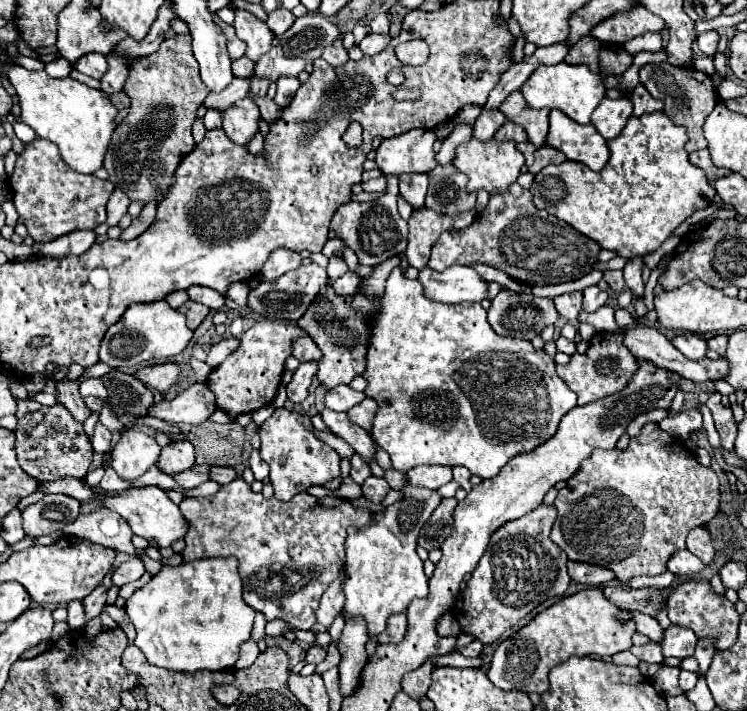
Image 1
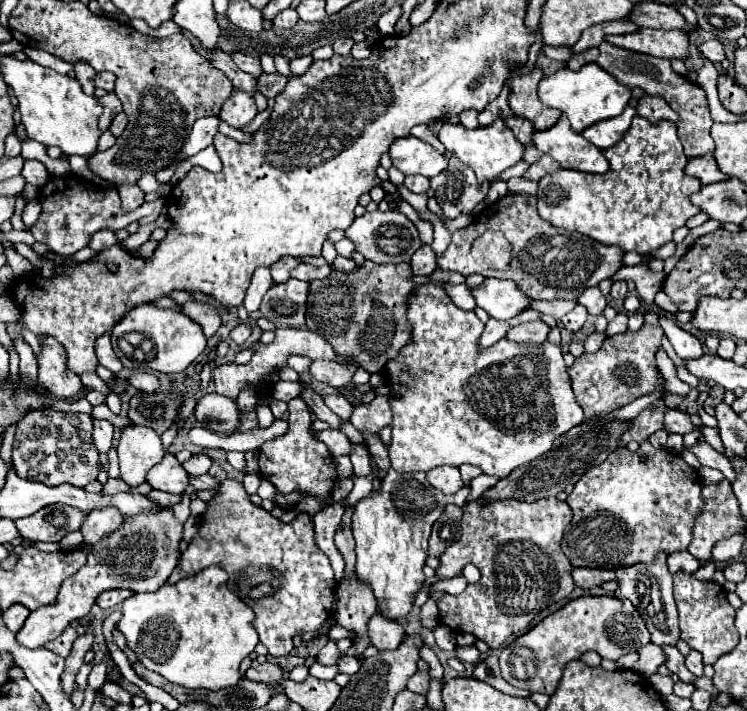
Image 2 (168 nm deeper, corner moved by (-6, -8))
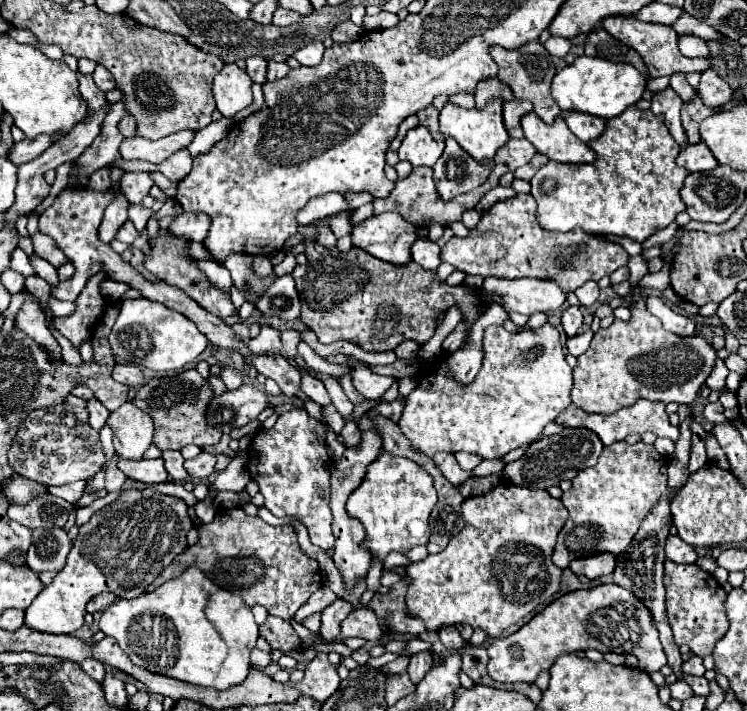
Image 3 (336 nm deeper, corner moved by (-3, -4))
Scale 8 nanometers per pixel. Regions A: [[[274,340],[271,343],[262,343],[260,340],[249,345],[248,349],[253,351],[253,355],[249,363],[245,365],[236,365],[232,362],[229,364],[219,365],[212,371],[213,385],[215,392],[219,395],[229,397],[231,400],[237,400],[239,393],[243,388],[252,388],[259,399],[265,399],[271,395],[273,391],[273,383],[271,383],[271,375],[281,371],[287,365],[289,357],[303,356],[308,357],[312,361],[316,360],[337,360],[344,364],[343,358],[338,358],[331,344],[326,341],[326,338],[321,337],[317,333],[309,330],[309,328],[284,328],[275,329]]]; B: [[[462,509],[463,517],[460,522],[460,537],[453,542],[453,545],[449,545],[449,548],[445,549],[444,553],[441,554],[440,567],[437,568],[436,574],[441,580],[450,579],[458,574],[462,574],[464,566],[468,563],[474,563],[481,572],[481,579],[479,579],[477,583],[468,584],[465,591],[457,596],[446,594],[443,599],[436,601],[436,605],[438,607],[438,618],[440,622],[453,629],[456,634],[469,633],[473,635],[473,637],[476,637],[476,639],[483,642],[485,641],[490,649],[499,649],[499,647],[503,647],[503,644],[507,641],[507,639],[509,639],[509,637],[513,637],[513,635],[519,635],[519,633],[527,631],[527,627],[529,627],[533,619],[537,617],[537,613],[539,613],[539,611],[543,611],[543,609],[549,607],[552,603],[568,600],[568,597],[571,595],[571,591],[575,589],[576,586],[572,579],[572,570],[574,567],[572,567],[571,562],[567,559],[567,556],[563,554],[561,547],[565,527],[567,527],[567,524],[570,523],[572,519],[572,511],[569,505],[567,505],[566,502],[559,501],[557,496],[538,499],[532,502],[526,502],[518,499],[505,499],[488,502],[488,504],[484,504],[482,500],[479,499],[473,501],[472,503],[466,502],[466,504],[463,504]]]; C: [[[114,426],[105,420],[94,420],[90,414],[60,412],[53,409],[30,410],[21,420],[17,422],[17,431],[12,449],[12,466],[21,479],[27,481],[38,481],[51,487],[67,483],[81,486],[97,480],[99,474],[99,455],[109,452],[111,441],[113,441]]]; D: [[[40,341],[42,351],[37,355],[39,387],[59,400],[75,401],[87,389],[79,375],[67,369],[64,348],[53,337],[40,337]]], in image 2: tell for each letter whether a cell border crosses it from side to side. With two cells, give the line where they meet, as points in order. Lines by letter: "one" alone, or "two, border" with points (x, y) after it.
A: one
B: one
C: two, border (94, 420), (92, 422), (91, 438), (94, 446), (100, 453)
D: one

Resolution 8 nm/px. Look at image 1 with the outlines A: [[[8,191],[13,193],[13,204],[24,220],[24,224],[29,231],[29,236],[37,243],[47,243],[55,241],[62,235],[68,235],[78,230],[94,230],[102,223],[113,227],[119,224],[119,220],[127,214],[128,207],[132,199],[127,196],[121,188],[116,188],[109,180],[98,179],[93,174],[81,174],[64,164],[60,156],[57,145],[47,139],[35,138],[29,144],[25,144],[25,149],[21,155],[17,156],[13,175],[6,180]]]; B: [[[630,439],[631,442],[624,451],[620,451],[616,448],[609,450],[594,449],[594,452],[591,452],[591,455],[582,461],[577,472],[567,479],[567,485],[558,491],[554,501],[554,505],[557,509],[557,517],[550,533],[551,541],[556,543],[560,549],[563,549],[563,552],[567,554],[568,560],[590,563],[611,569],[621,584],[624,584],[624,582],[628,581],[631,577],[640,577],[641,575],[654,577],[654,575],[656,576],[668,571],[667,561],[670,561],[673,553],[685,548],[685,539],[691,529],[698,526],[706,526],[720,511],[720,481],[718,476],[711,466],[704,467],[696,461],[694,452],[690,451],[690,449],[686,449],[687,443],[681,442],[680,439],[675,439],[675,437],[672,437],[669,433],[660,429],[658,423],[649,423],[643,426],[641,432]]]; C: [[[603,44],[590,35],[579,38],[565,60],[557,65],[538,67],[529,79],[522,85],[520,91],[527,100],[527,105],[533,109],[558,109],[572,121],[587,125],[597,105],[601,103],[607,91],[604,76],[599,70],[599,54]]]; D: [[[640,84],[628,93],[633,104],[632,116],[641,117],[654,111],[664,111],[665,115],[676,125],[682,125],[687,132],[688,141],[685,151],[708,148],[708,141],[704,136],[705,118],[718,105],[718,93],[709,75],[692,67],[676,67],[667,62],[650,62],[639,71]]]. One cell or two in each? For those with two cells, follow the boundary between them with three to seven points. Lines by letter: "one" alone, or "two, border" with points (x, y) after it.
A: two, border (115, 187), (110, 193), (105, 206), (106, 222)
B: one
C: two, border (564, 61), (571, 64), (586, 64), (591, 69), (599, 72)
D: two, border (640, 84), (651, 95), (662, 102), (663, 109)

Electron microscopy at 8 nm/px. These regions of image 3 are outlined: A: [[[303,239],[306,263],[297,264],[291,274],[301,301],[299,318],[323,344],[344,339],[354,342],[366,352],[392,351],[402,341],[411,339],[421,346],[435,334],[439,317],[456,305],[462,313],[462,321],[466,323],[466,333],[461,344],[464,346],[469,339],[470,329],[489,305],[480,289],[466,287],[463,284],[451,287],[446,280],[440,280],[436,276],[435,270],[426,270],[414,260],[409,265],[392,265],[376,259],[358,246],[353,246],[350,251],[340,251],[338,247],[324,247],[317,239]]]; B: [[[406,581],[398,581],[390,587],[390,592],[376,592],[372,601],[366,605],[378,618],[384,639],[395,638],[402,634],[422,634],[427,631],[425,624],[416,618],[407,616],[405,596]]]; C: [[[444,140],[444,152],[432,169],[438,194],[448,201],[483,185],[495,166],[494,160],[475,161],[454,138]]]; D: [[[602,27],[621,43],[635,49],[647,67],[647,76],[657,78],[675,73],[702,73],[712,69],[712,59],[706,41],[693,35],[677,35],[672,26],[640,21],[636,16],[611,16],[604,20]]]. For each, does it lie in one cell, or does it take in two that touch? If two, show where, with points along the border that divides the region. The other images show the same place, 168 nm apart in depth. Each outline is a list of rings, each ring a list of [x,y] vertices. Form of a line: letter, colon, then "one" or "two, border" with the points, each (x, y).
A: one
B: one
C: one
D: two, border (678, 35), (677, 47), (685, 56), (709, 56)

